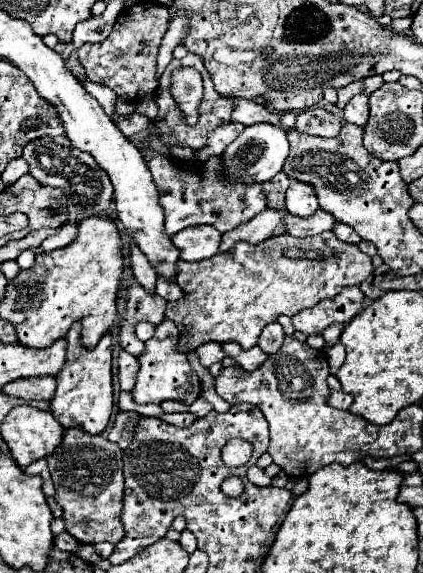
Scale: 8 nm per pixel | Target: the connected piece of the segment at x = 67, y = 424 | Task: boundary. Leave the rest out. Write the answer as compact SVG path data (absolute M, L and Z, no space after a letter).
M81 322L73 324L67 338L67 360L65 366L59 370L57 378L57 392L51 398L51 414L61 422L65 430L69 428L83 428L87 434L101 434L113 410L113 388L111 388L111 336L105 334L95 348L83 348L81 344Z

